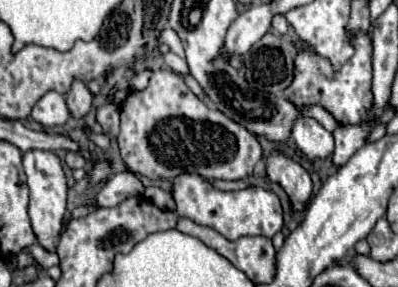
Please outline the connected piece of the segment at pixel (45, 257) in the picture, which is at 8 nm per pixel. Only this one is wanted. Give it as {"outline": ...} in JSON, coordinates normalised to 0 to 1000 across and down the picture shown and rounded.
{"outline":[[[93,847],[78,854],[78,861],[68,861],[63,875],[73,875],[108,937],[123,937],[123,930],[133,930],[133,923],[148,916],[148,895],[143,895],[138,875],[118,875],[118,868],[108,868],[103,854],[93,854]]]}

